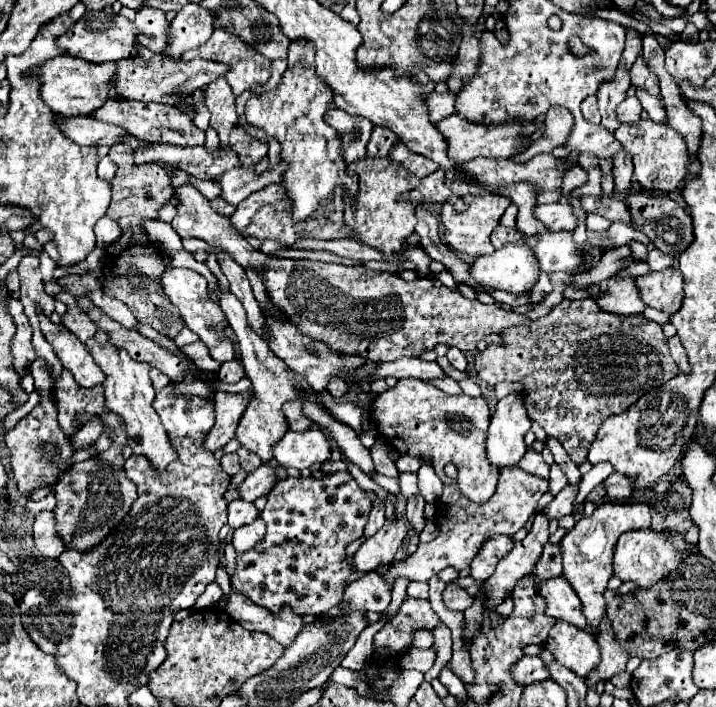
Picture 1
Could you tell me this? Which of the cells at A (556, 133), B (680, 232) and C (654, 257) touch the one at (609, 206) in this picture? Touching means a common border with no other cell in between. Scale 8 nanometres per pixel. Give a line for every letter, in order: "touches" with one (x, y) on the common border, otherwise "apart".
A: apart
B: touches (630, 212)
C: apart

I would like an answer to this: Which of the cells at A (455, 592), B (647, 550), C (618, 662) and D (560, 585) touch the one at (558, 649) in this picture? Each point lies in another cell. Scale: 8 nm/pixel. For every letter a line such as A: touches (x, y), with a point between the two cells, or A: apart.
A: apart
B: apart
C: touches (599, 656)
D: touches (571, 623)

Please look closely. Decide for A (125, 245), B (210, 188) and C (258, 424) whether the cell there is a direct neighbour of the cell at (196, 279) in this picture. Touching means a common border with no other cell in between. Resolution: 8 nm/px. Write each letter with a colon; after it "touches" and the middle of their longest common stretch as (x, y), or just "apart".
A: touches (168, 298)
B: apart
C: touches (224, 313)

